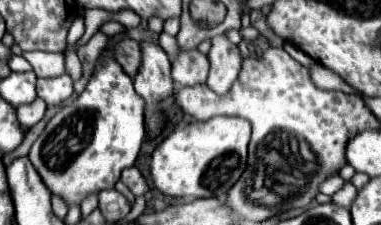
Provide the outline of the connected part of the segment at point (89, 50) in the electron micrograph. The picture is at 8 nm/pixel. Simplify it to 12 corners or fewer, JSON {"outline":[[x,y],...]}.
{"outline":[[99,30],[77,53],[83,75],[74,82],[74,92],[85,89],[108,37]]}

